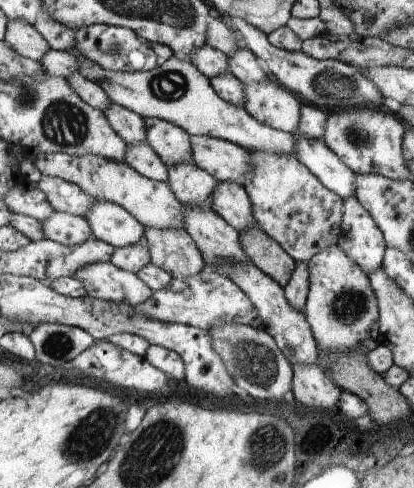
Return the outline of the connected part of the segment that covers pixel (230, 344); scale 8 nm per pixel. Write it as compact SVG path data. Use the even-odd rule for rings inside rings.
M228 323L220 326L214 325L208 332L212 335L214 348L224 359L236 385L258 400L291 399L295 378L294 368L266 328Z

